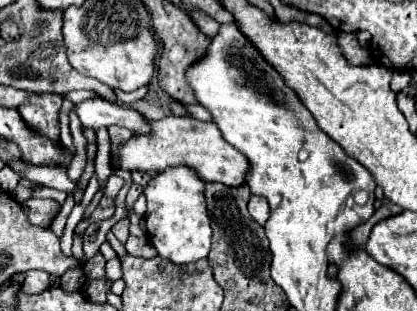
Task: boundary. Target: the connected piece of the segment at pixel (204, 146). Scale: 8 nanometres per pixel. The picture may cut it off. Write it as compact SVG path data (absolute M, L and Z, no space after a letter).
M166 116L158 122L150 122L154 134L152 136L132 136L126 144L120 146L120 166L122 170L144 170L144 172L158 172L168 166L188 166L198 172L204 182L220 182L226 186L242 186L246 182L246 174L250 172L248 158L238 152L232 144L228 144L222 132L216 128L214 122L200 122L190 116Z

